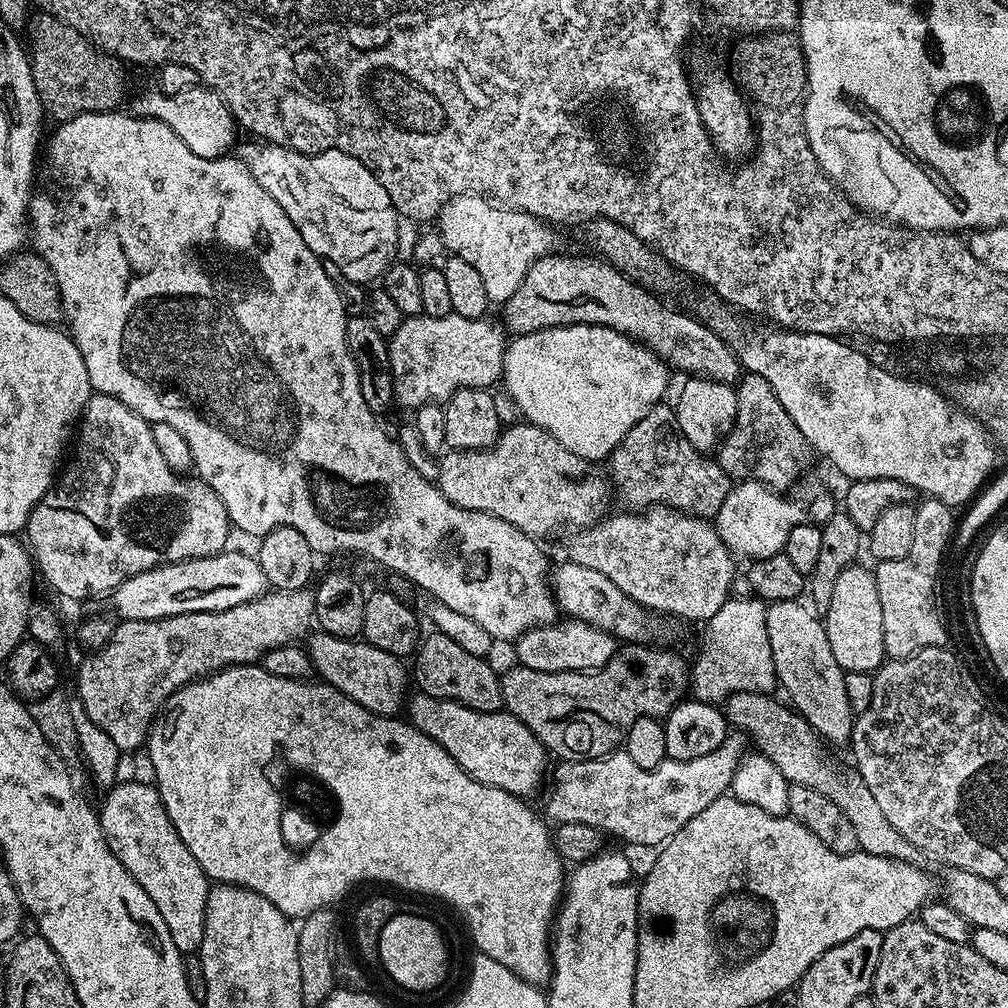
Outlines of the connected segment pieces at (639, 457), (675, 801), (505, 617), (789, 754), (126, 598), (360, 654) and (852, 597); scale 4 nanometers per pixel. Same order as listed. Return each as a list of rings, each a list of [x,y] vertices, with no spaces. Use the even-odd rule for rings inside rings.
[[[671,403],[656,404],[641,420],[618,442],[606,461],[606,472],[610,477],[611,487],[620,495],[623,507],[628,510],[647,510],[657,506],[677,508],[689,516],[701,516],[703,520],[711,521],[722,510],[722,502],[726,502],[726,494],[734,487],[734,481],[722,470],[719,459],[709,458],[700,452],[682,434],[678,426],[676,409]]]
[[[729,734],[722,742],[722,746],[718,746],[718,750],[710,750],[710,754],[702,754],[702,758],[693,760],[666,758],[653,768],[637,766],[634,758],[630,758],[630,754],[623,750],[617,750],[609,756],[593,760],[557,763],[550,776],[550,787],[547,789],[547,792],[549,791],[548,805],[542,808],[543,815],[556,824],[594,826],[609,837],[617,836],[618,839],[625,840],[628,844],[645,844],[646,847],[655,849],[663,845],[664,841],[669,840],[674,834],[678,834],[681,826],[690,822],[694,814],[706,810],[710,802],[714,802],[731,789],[734,770],[746,754],[744,744],[746,745],[746,740],[743,735]]]
[[[124,110],[83,112],[77,116],[71,116],[69,120],[59,121],[55,125],[56,129],[53,130],[52,137],[49,140],[47,137],[46,147],[43,149],[42,159],[38,164],[38,175],[34,180],[32,199],[28,202],[27,219],[30,221],[31,247],[36,255],[41,256],[50,266],[50,270],[58,282],[60,301],[64,307],[64,320],[66,324],[69,324],[67,327],[70,329],[72,340],[82,354],[82,362],[86,362],[86,374],[90,374],[93,389],[99,395],[118,398],[151,425],[174,426],[174,430],[178,430],[178,434],[182,434],[182,438],[186,438],[186,446],[190,446],[195,475],[208,484],[210,490],[214,490],[214,494],[218,494],[218,498],[222,498],[231,527],[235,531],[237,528],[238,531],[245,532],[248,536],[262,538],[267,532],[278,526],[290,526],[294,530],[298,530],[298,534],[302,534],[302,538],[306,538],[306,542],[310,542],[313,552],[317,554],[357,552],[360,556],[369,556],[374,563],[381,564],[382,567],[389,568],[390,571],[397,572],[400,576],[405,576],[412,584],[417,584],[422,591],[428,592],[424,594],[427,594],[431,599],[445,603],[458,614],[464,614],[471,621],[478,622],[478,625],[486,630],[486,634],[492,636],[493,641],[496,642],[500,642],[500,640],[514,642],[530,628],[544,628],[548,624],[557,623],[558,607],[553,595],[553,585],[550,583],[550,566],[548,568],[548,560],[544,557],[543,550],[540,549],[543,547],[532,537],[522,534],[522,530],[510,526],[510,522],[502,522],[502,518],[494,518],[490,514],[482,514],[474,510],[466,510],[462,506],[454,506],[454,502],[447,500],[431,479],[424,477],[410,464],[406,454],[400,448],[398,440],[391,435],[388,437],[387,430],[376,421],[379,420],[377,413],[372,412],[370,406],[366,406],[366,398],[362,398],[362,382],[358,374],[358,366],[354,362],[354,358],[350,354],[350,346],[346,342],[346,326],[350,317],[344,310],[344,300],[340,297],[340,291],[336,289],[336,284],[326,274],[324,260],[316,256],[314,250],[310,250],[310,246],[306,246],[306,242],[302,242],[302,234],[298,234],[298,226],[294,226],[294,222],[290,222],[286,210],[282,210],[282,206],[278,206],[278,202],[274,202],[274,198],[270,198],[270,194],[266,194],[266,190],[262,190],[262,186],[258,186],[258,178],[254,178],[254,174],[248,171],[248,165],[232,154],[220,156],[216,160],[198,158],[198,154],[194,154],[194,150],[190,150],[190,146],[186,146],[186,142],[182,142],[182,138],[178,138],[166,122],[158,121],[153,117],[138,116],[128,112],[127,114],[124,113]]]
[[[735,692],[723,701],[722,711],[728,717],[729,725],[737,733],[743,734],[754,743],[755,751],[761,752],[782,774],[789,784],[810,786],[818,794],[826,794],[850,823],[854,826],[854,835],[858,837],[858,849],[866,854],[881,856],[887,860],[905,860],[907,864],[917,863],[918,850],[882,814],[870,786],[862,782],[859,772],[851,767],[838,768],[834,761],[824,753],[825,745],[816,731],[805,722],[799,712],[793,710],[783,699],[775,700],[775,695],[767,692]]]
[[[225,550],[217,556],[206,558],[190,558],[173,564],[163,564],[154,570],[142,570],[142,574],[134,574],[134,578],[126,578],[110,593],[110,600],[117,608],[121,621],[126,620],[161,620],[178,614],[194,614],[195,612],[217,612],[230,610],[234,606],[242,606],[242,602],[250,602],[269,591],[266,574],[262,574],[262,566],[255,555],[247,556],[244,552]]]
[[[323,630],[313,631],[307,637],[306,647],[315,675],[323,683],[338,689],[346,694],[346,698],[358,702],[374,714],[393,718],[401,715],[409,695],[408,684],[410,688],[410,672],[400,665],[403,664],[401,657],[379,649],[363,638],[347,640]]]
[[[857,562],[842,570],[838,582],[834,582],[834,595],[822,619],[826,638],[830,638],[830,650],[838,666],[845,672],[875,673],[885,663],[882,638],[882,605],[878,599],[878,582],[871,567],[863,568]]]

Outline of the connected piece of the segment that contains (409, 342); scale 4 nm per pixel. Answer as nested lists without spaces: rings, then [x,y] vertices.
[[[423,314],[403,317],[398,330],[388,340],[388,357],[392,371],[392,394],[397,405],[415,410],[424,404],[446,402],[459,388],[487,388],[499,381],[504,369],[506,332],[499,323],[491,324],[491,319],[475,320],[455,314],[434,318]]]

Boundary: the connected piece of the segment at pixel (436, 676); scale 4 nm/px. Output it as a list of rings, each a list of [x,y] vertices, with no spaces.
[[[433,631],[432,636],[426,635],[419,641],[414,653],[416,672],[414,668],[414,684],[421,693],[433,696],[439,700],[458,702],[475,712],[499,712],[504,708],[501,673],[495,672],[487,663],[485,657],[470,654],[462,650],[457,642],[448,638],[446,634]]]

